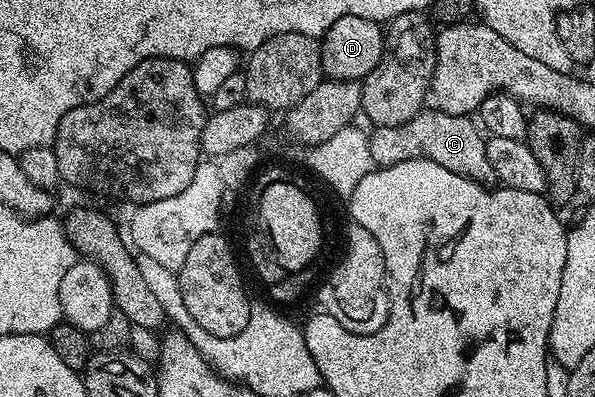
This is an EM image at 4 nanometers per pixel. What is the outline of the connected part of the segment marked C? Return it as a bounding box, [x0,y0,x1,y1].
[368,107,498,186]

